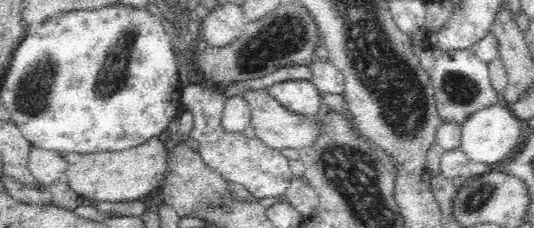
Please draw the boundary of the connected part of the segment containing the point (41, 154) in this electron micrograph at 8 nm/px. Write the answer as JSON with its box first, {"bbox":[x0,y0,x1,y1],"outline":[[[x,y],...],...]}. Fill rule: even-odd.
{"bbox":[28,146,68,187],"outline":[[[30,146],[28,168],[38,185],[49,187],[65,176],[68,164],[59,152]]]}

